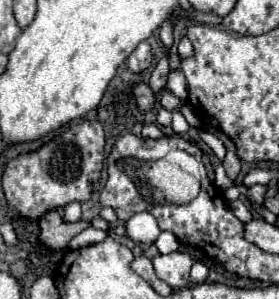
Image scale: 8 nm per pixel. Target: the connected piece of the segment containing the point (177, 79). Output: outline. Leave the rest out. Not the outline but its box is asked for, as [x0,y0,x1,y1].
[168,70,188,100]

